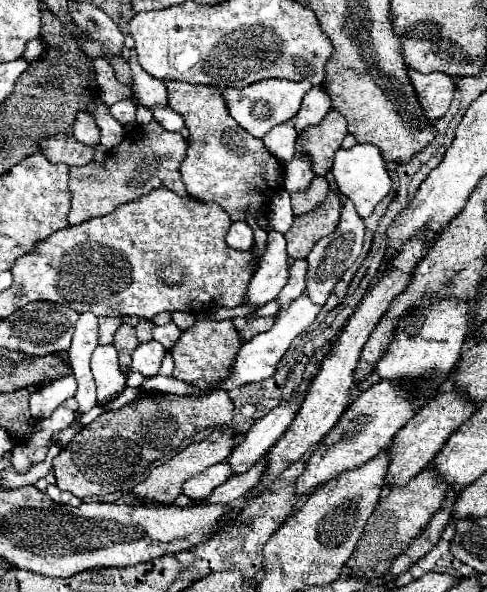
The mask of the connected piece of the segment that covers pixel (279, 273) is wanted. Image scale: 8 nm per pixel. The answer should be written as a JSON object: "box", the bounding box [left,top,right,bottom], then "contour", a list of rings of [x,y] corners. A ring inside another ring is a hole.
{"box":[243,231,289,307],"contour":[[[269,231],[265,253],[259,259],[259,267],[249,281],[243,305],[261,307],[277,297],[277,291],[283,289],[289,273],[287,259],[289,255],[285,251],[285,237],[277,231]]]}

